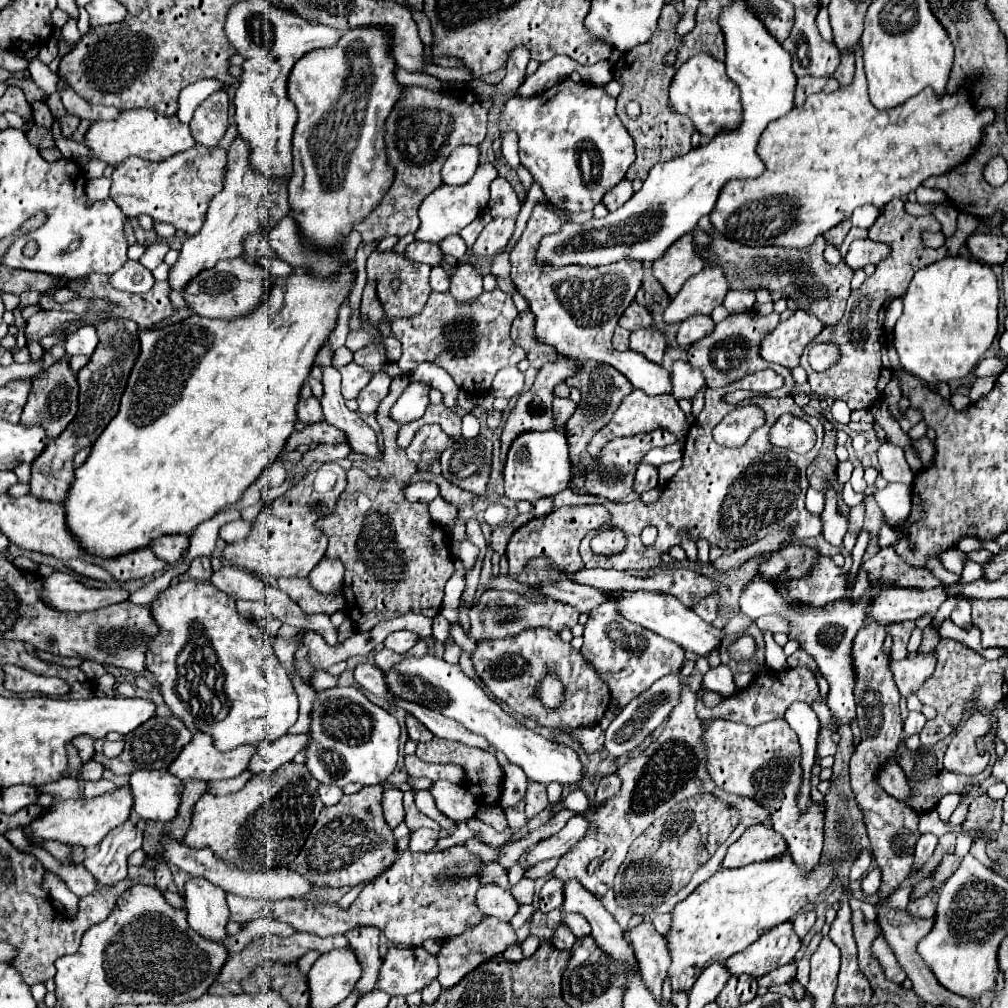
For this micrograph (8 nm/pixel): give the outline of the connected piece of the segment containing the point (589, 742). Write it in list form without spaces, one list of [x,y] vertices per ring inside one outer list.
[[[599,725],[597,727],[587,727],[587,729],[583,729],[583,727],[581,729],[567,729],[567,733],[571,733],[573,739],[577,739],[587,753],[599,751],[603,747],[603,741],[605,741],[605,735],[603,735]]]

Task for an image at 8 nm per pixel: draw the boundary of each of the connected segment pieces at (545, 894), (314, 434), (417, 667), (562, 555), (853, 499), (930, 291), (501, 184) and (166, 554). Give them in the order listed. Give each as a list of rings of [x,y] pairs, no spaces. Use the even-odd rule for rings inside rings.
[[[549,879],[539,893],[539,909],[549,913],[563,905],[563,883],[559,879]]]
[[[321,421],[321,423],[313,423],[313,425],[305,425],[301,431],[293,431],[287,445],[285,445],[285,453],[297,451],[297,447],[301,445],[317,445],[317,443],[343,443],[347,441],[347,437],[335,429],[333,425]]]
[[[425,655],[421,659],[407,657],[385,675],[385,681],[395,695],[425,705],[445,717],[459,721],[469,731],[483,735],[495,751],[501,751],[511,763],[519,765],[527,773],[529,781],[559,781],[563,785],[573,785],[581,779],[581,761],[577,751],[567,745],[553,743],[543,735],[537,735],[535,731],[517,723],[509,713],[501,709],[495,699],[491,699],[475,681],[471,681],[459,665],[449,665],[447,661],[437,659],[433,655]]]
[[[569,505],[555,509],[545,517],[531,519],[509,539],[505,553],[509,559],[509,575],[519,575],[519,571],[525,571],[527,563],[539,555],[553,561],[555,571],[579,571],[581,567],[585,567],[579,557],[579,543],[590,531],[607,525],[609,519],[609,511],[603,505]]]
[[[845,485],[845,487],[843,487],[843,499],[845,499],[845,503],[847,503],[849,507],[853,507],[853,505],[863,503],[865,495],[863,495],[863,493],[855,493],[851,485]]]
[[[947,257],[919,269],[903,295],[903,315],[893,329],[893,343],[903,369],[927,383],[967,377],[997,333],[999,285],[991,267],[959,257]]]
[[[497,177],[491,183],[491,199],[489,199],[489,215],[491,217],[517,217],[519,215],[519,199],[511,183],[503,177]]]
[[[165,535],[165,537],[157,537],[149,543],[149,549],[153,549],[153,553],[169,563],[175,563],[189,547],[189,537],[187,535]]]

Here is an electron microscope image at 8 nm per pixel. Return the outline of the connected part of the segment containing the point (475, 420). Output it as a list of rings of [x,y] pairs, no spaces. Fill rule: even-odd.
[[[471,411],[471,413],[465,413],[463,415],[463,437],[465,439],[473,439],[479,435],[479,417]]]

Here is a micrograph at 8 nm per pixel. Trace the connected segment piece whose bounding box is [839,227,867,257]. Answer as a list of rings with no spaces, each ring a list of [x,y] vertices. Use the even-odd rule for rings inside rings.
[[[853,227],[853,229],[849,231],[849,235],[845,237],[845,241],[843,241],[843,247],[839,249],[839,251],[841,251],[841,257],[847,253],[847,249],[849,249],[849,245],[851,245],[853,239],[863,239],[863,237],[867,237],[867,229],[855,229],[855,227]]]

